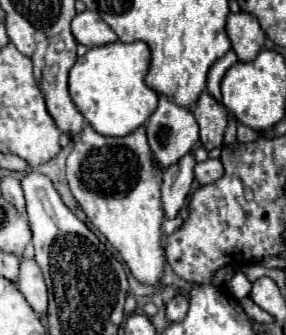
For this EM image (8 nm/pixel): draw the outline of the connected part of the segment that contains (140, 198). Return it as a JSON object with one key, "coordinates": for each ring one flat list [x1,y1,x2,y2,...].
{"coordinates":[[88,124,68,156,66,180,86,218,104,232,106,240,120,252,134,278,142,284,156,284,162,278,166,262,160,248,160,226,164,222,160,202,162,172,154,168,144,126,128,136,110,138,98,134]]}

